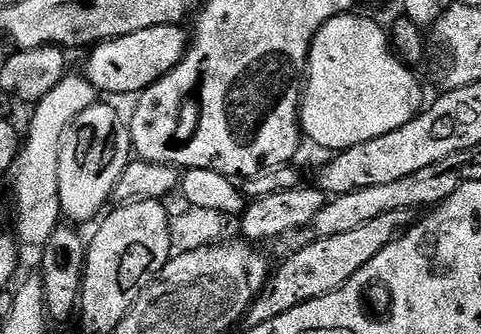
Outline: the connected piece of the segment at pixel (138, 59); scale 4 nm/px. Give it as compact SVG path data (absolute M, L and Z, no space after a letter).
M161 25L148 27L148 31L136 31L132 35L103 41L89 50L84 76L94 84L99 94L134 93L141 94L152 83L156 83L172 67L182 62L182 56L188 48L188 33L182 25Z

